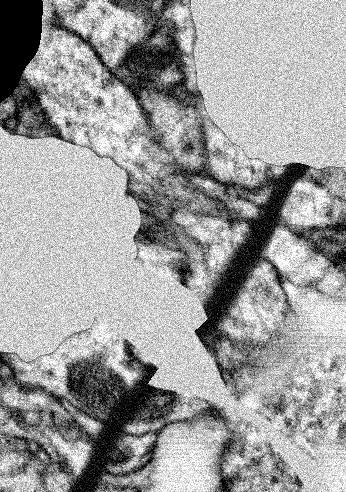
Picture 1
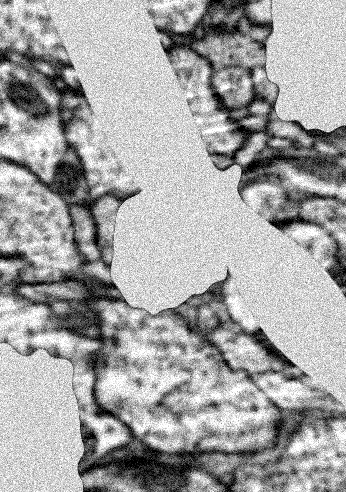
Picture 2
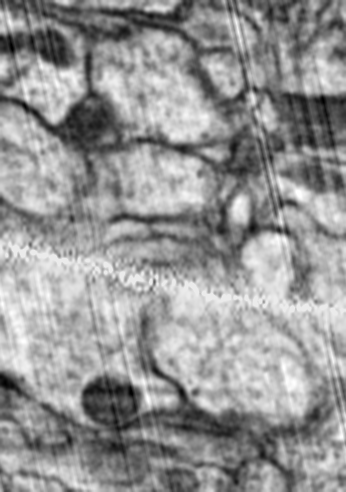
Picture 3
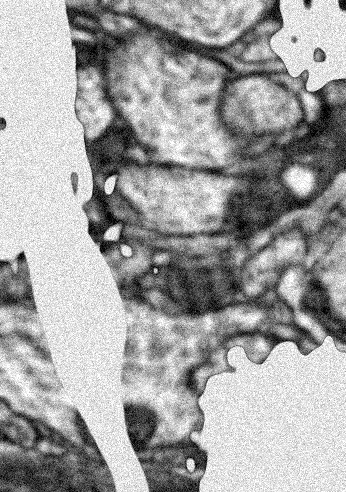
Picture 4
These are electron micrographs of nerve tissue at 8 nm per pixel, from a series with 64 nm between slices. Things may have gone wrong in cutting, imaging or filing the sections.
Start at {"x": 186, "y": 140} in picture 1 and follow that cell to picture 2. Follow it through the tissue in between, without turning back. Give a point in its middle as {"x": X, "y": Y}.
{"x": 84, "y": 226}

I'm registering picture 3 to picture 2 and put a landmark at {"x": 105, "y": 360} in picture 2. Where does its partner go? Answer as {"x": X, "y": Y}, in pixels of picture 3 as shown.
{"x": 152, "y": 318}

